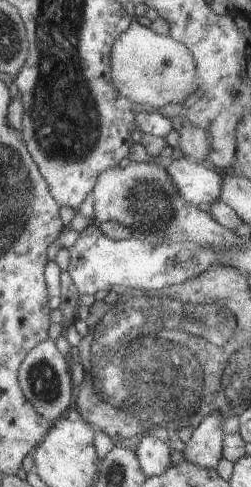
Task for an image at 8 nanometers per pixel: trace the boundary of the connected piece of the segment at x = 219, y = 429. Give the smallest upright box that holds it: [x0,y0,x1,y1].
[184,413,226,469]

